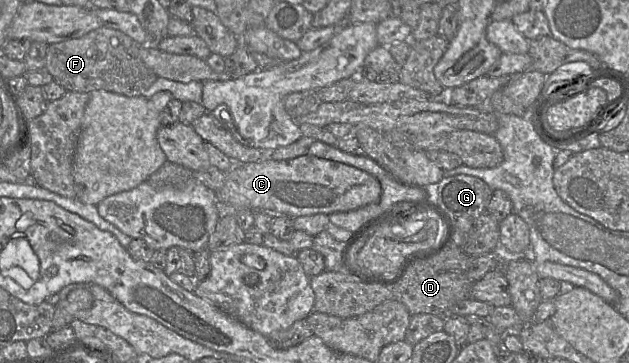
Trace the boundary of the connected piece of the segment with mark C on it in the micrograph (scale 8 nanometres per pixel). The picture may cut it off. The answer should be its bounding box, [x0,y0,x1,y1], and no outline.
[215,154,381,218]

